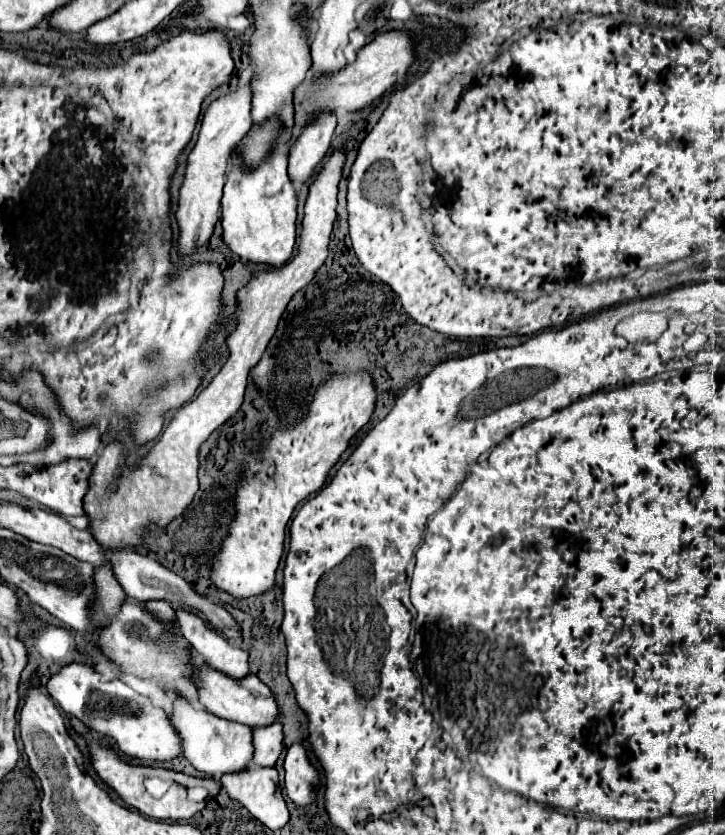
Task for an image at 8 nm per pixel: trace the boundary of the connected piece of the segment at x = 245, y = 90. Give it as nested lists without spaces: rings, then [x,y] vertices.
[[[242,79],[240,87],[234,93],[220,97],[218,101],[214,101],[208,107],[208,111],[202,119],[196,147],[192,149],[192,153],[188,157],[186,177],[184,177],[184,183],[180,189],[180,203],[178,203],[178,211],[176,211],[176,219],[180,225],[178,247],[180,247],[182,255],[192,251],[194,247],[208,243],[208,239],[214,231],[214,225],[218,221],[218,207],[220,207],[220,199],[222,199],[222,187],[224,187],[224,179],[226,179],[226,167],[228,167],[230,153],[240,143],[240,139],[250,131],[250,127],[252,127],[250,81]]]

